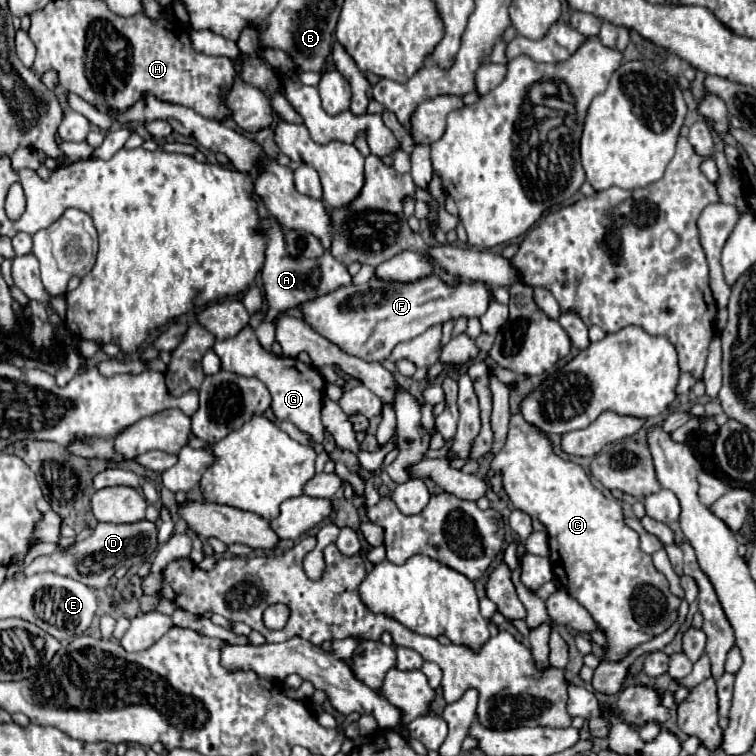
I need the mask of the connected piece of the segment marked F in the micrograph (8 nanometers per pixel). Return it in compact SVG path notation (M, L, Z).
M430 273L412 283L396 283L374 277L366 285L346 285L302 303L300 311L316 333L338 345L348 355L384 361L398 343L410 341L434 325L442 325L458 317L482 317L492 299L490 287L482 281L460 281L448 285L436 273Z

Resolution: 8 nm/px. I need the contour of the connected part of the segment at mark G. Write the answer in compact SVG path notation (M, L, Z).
M246 325L236 337L216 341L214 347L216 355L222 361L224 371L232 371L238 375L254 375L258 377L268 391L272 393L272 411L278 417L278 421L292 421L302 433L310 435L310 445L314 447L316 443L322 443L324 439L324 427L320 423L320 405L322 405L322 393L324 393L324 377L304 365L300 359L290 359L290 357L276 357L272 353L266 353L250 325Z

